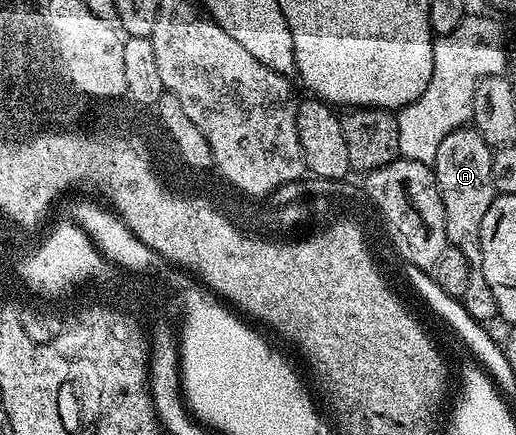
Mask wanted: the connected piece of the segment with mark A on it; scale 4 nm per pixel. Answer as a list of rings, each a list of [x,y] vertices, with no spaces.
[[[463,128],[445,136],[436,149],[436,158],[432,169],[434,179],[444,206],[444,232],[446,241],[464,252],[470,261],[471,269],[468,288],[464,288],[460,299],[461,309],[468,316],[483,324],[490,324],[498,318],[496,296],[482,275],[482,253],[480,252],[480,224],[484,224],[484,215],[496,196],[496,187],[492,184],[492,147],[479,136],[473,128]]]

